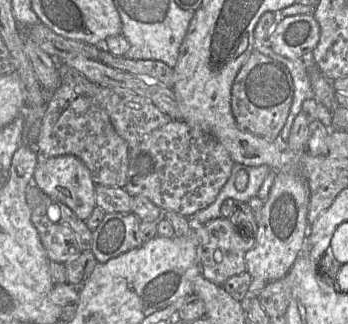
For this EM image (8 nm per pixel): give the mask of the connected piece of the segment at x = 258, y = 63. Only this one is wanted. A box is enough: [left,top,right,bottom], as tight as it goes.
[231,50,293,142]

